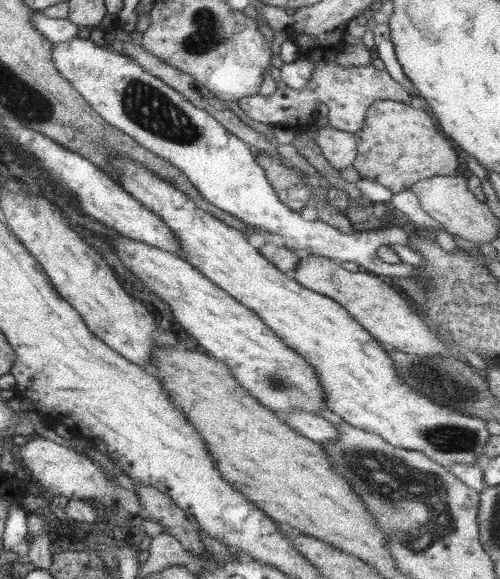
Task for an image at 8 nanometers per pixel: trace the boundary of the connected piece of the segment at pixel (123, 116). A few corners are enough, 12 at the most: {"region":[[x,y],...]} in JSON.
{"region":[[87,38],[51,43],[103,121],[204,201],[292,249],[382,278],[405,227],[340,232],[278,200],[249,146]]}

